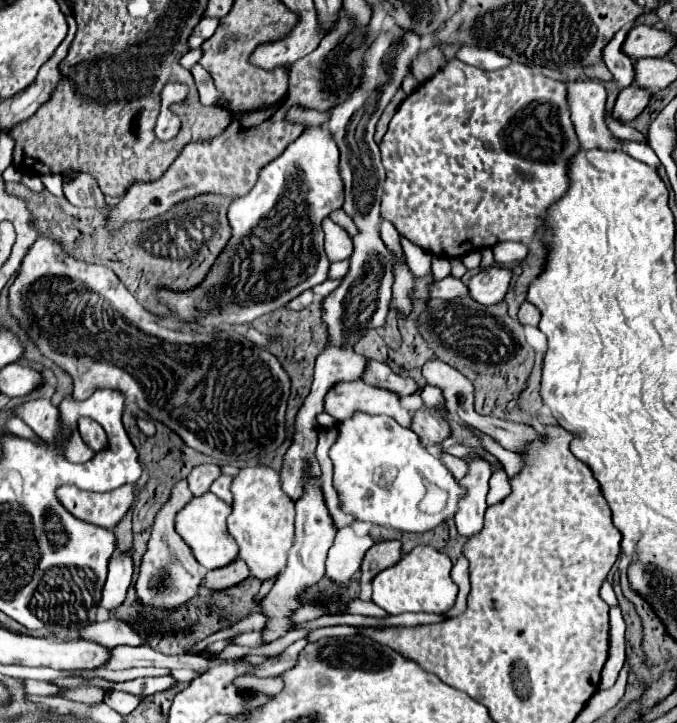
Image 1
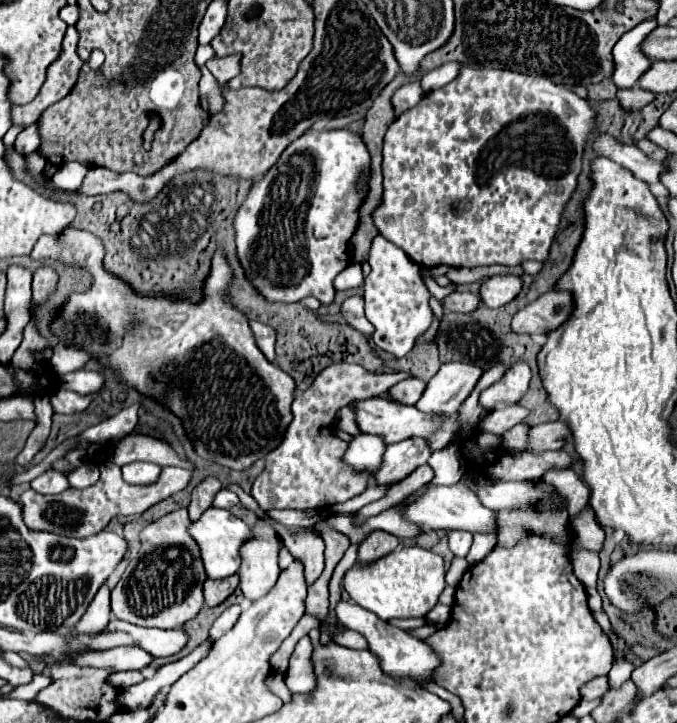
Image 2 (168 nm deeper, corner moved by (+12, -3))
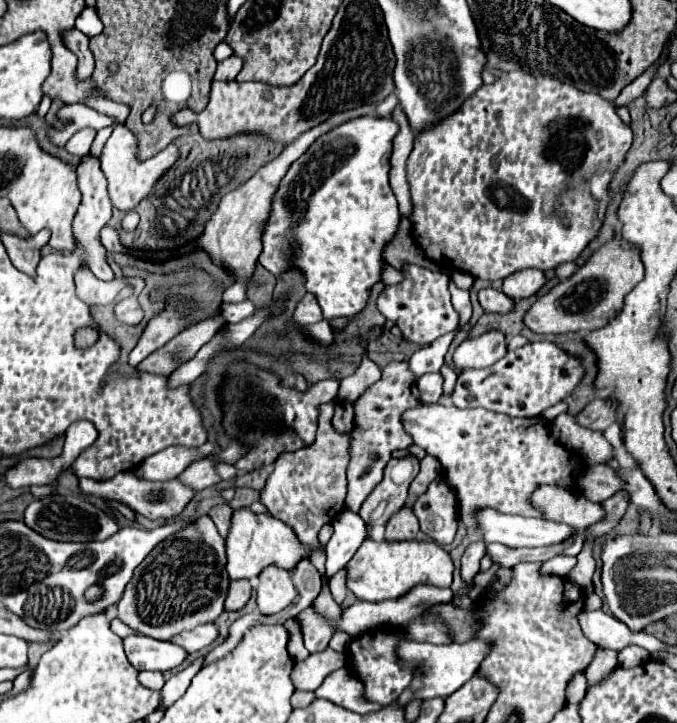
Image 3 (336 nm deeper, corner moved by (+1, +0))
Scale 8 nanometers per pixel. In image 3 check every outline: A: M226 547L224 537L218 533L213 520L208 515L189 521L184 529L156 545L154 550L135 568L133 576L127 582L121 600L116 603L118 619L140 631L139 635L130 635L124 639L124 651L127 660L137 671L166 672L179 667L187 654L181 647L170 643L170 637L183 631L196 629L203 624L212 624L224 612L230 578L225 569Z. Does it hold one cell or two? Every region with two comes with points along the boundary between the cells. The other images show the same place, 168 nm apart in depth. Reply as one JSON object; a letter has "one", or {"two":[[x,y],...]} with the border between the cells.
{"A":{"two":[[140,634],[153,636],[161,640],[169,640]]}}

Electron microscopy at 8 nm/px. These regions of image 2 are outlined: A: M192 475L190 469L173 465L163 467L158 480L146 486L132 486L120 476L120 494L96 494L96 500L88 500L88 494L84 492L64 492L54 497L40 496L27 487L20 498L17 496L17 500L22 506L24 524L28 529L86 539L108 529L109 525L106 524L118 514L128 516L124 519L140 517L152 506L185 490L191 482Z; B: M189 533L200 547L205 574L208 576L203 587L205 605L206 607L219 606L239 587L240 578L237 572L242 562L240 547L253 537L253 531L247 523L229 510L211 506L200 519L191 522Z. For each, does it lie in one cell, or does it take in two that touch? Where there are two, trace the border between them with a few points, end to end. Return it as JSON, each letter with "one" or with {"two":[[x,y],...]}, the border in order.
{"A":"one","B":{"two":[[236,574],[233,573],[219,579],[208,579]]}}

